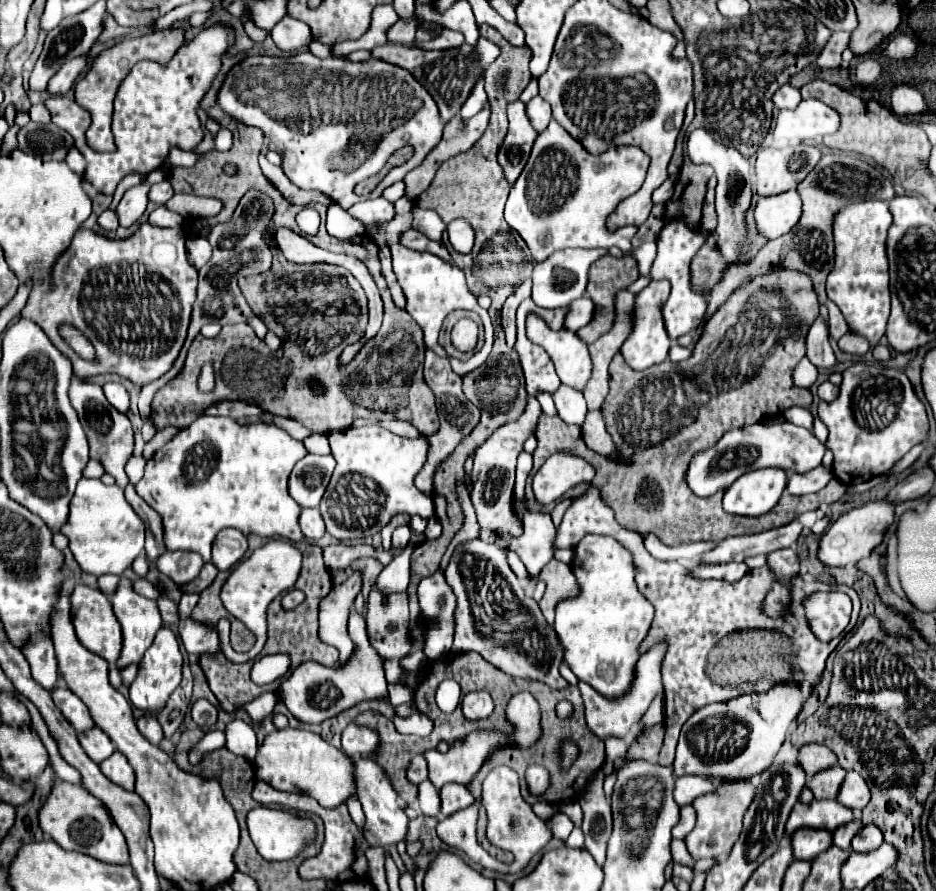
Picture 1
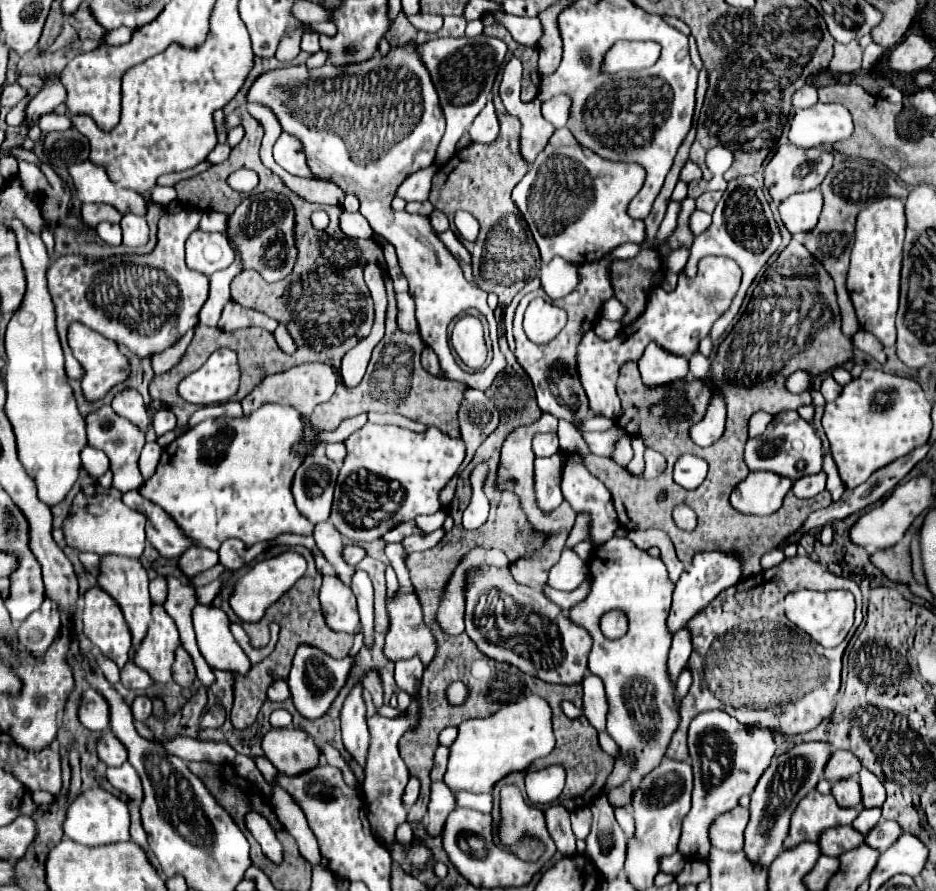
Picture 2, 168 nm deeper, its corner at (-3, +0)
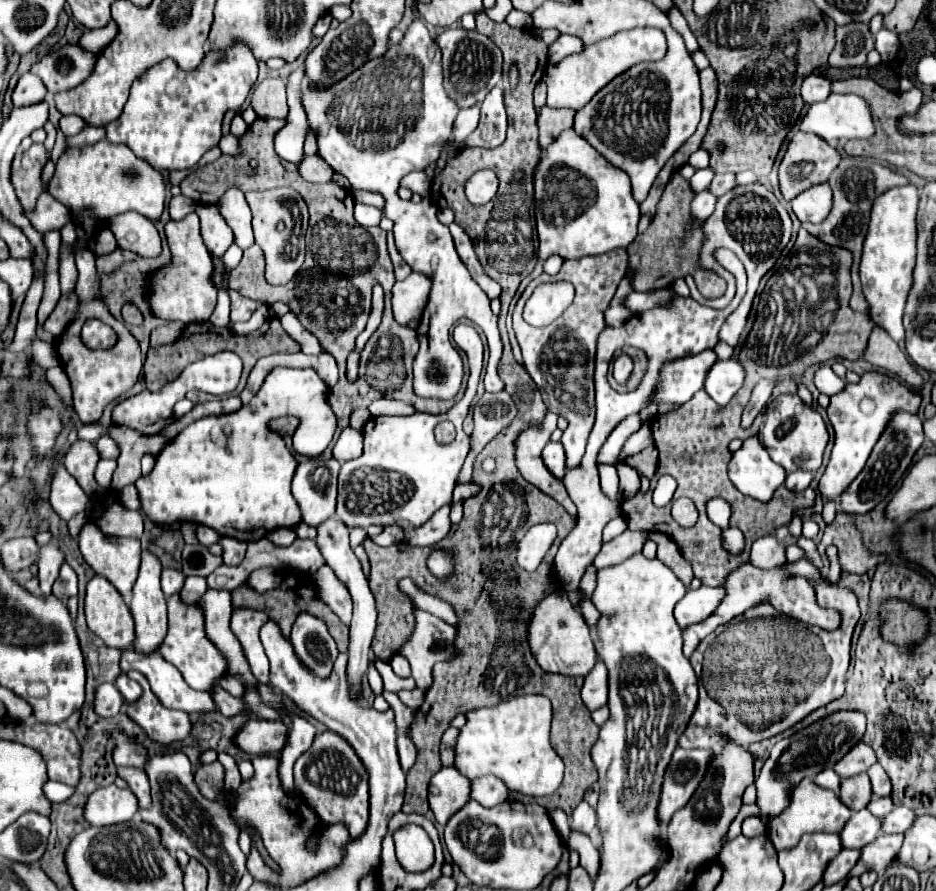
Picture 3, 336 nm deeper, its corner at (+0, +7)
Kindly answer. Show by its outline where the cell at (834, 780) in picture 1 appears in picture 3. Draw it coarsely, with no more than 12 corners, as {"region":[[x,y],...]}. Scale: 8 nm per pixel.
{"region":[[868,774],[842,780],[840,800],[854,812],[868,806]]}

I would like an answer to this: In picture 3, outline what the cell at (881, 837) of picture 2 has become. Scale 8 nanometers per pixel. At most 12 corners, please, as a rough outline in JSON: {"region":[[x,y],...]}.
{"region":[[896,806],[884,820],[884,832],[906,832],[916,814]]}

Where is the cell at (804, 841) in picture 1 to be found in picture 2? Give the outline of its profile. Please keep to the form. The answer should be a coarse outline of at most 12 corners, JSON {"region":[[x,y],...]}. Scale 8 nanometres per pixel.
{"region":[[853,827],[825,829],[817,841],[821,855],[839,857],[861,845]]}

